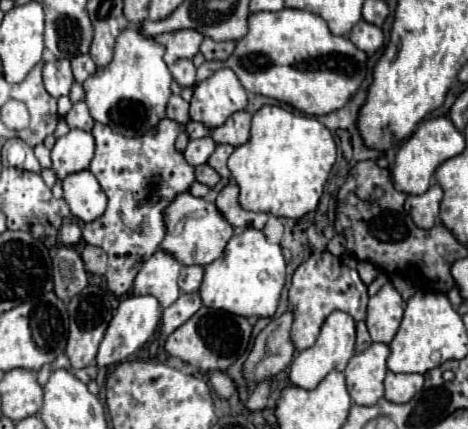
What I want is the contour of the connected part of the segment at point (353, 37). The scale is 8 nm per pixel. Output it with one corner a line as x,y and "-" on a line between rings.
359,20
349,32
349,40
365,54
375,54
383,46
383,32
381,28
367,24
365,20

